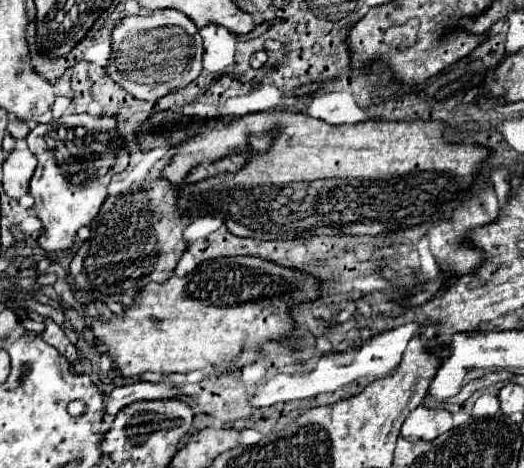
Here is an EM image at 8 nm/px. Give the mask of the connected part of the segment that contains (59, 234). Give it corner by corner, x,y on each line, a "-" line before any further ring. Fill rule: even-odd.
70,114
50,124
38,124
36,128
30,130
26,142
30,152
38,158
38,166
30,180
30,196
34,198
34,212
42,222
42,232
36,238
36,244
46,252
68,250
74,244
78,228
90,224
96,218
106,198
106,186
112,174
122,172
128,166
126,144
122,136
118,136
116,132
114,116
88,116
88,114

